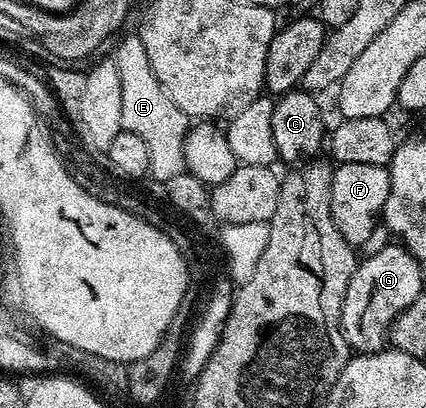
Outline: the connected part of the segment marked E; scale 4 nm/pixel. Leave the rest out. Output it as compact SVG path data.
M138 35L123 37L113 53L117 63L117 72L121 75L121 123L124 129L133 131L145 142L149 150L148 174L159 183L164 183L171 176L184 172L183 139L189 130L189 118L169 99L161 87L153 67L149 67L149 57L145 55L145 45Z

